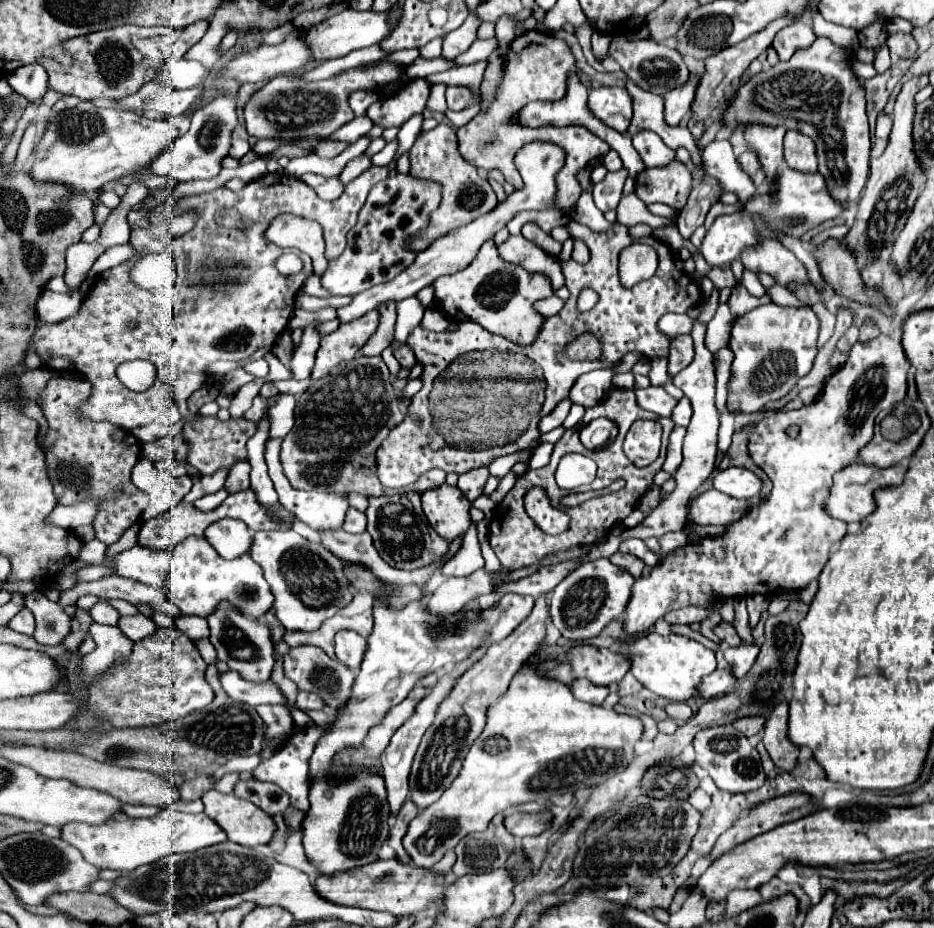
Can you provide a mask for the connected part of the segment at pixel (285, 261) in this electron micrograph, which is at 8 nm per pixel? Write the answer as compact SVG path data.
M286 253L277 259L275 263L276 269L279 273L285 276L285 274L292 274L296 270L301 270L303 265L301 260L296 254Z

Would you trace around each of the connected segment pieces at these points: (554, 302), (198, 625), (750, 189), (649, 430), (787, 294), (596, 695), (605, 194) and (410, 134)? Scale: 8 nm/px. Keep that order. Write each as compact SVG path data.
M551 295L543 301L535 303L535 309L543 315L543 317L553 317L555 313L559 313L563 309L563 299L559 299L557 295Z
M181 615L177 617L177 629L183 631L189 639L199 639L199 637L209 637L209 627L205 617L197 615Z
M713 141L703 149L703 163L707 175L715 177L723 191L733 191L741 202L751 201L755 197L755 187L749 175L741 171L729 141Z
M639 419L631 425L623 451L625 455L637 465L637 467L647 467L659 457L659 447L661 447L661 425L657 421L647 421Z
M775 285L775 287L767 289L767 295L769 295L777 305L793 303L793 307L795 307L795 303L797 303L797 307L799 307L799 305L801 305L801 307L807 307L807 303L803 303L801 299L797 299L797 295L795 295L793 291L789 291L789 289L781 287L781 285Z
M579 679L577 683L571 685L571 689L579 701L587 701L593 705L601 705L605 701L605 697L611 693L609 687L597 687L597 685L589 683L587 679Z
M619 169L615 173L607 173L601 183L593 187L593 199L597 209L601 211L613 211L619 205L619 199L623 195L623 183L627 179L627 169Z
M419 113L419 115L413 115L413 117L401 127L401 131L399 131L399 135L397 135L397 139L399 139L399 151L397 151L395 159L399 159L401 153L405 153L405 151L411 149L417 133L421 131L421 123L423 123L423 115Z

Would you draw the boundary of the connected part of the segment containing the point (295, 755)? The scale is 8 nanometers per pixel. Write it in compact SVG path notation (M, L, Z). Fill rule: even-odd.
M313 725L307 731L295 731L283 745L281 749L277 749L269 759L265 759L265 763L261 763L255 771L253 771L253 779L257 781L269 781L279 785L291 799L291 805L295 809L307 811L309 809L309 787L311 787L311 773L309 773L309 759L317 747L317 741L321 739L321 735L325 735L331 727L329 725Z

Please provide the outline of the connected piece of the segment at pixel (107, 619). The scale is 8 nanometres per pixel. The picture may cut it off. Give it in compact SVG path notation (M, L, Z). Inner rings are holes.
M99 601L97 605L93 605L89 613L95 623L103 623L103 625L115 625L119 619L119 613L105 601Z

